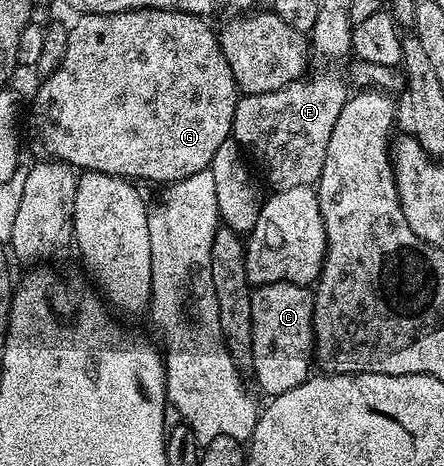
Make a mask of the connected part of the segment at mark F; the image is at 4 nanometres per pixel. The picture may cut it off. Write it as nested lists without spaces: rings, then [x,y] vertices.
[[[313,72],[309,73],[308,78],[294,80],[275,92],[243,95],[236,106],[233,139],[238,141],[248,156],[250,151],[249,159],[258,163],[263,178],[271,184],[274,192],[292,190],[292,186],[308,188],[317,185],[324,170],[324,154],[328,150],[328,138],[332,138],[332,126],[336,126],[336,118],[340,118],[340,110],[344,110],[348,99],[345,79],[342,81],[330,72]]]

